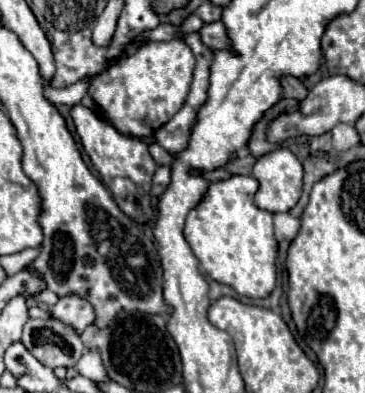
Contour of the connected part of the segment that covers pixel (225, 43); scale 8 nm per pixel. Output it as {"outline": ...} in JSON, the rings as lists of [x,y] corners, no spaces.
{"outline":[[[211,22],[201,28],[201,40],[211,48],[211,50],[231,50],[231,40],[227,36],[227,30],[223,22]]]}

